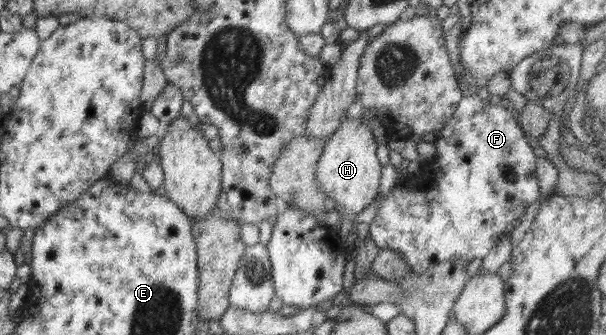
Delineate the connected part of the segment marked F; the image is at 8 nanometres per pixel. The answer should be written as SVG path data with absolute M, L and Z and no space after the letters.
M463 92L454 114L437 132L434 142L437 148L436 180L428 180L428 204L396 204L396 190L383 200L380 210L370 224L371 239L380 249L398 251L411 266L411 274L422 274L430 263L444 261L466 261L483 259L488 251L504 236L520 224L530 204L542 197L537 174L537 156L534 143L520 128L515 112L509 112L500 104L482 100L480 96Z

